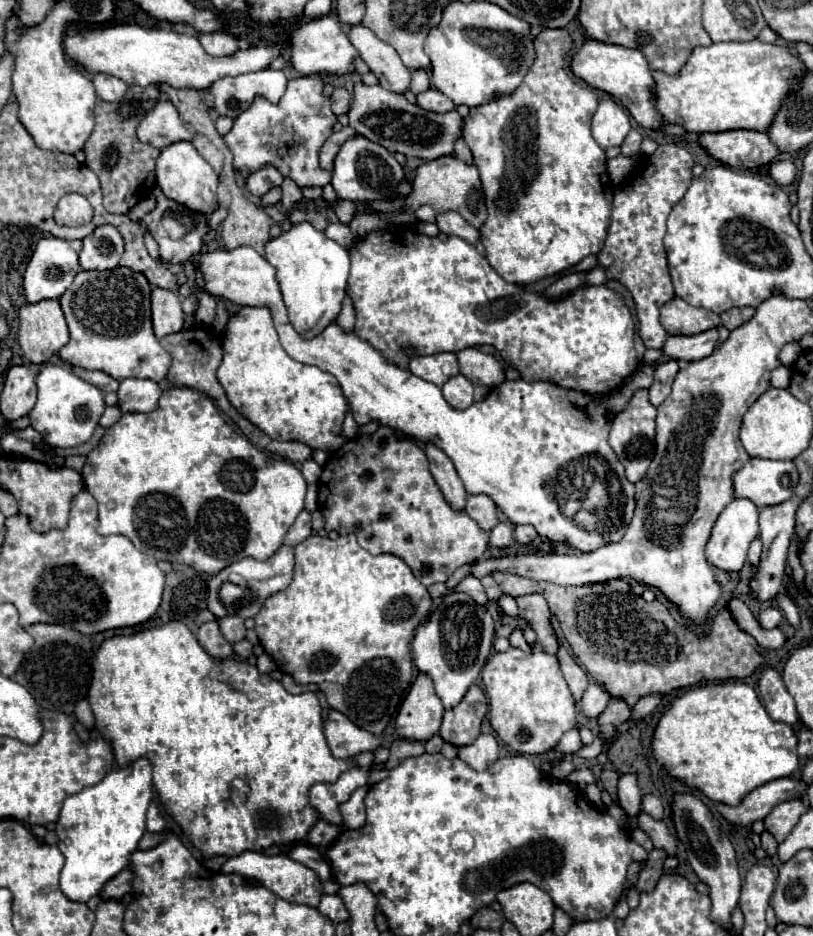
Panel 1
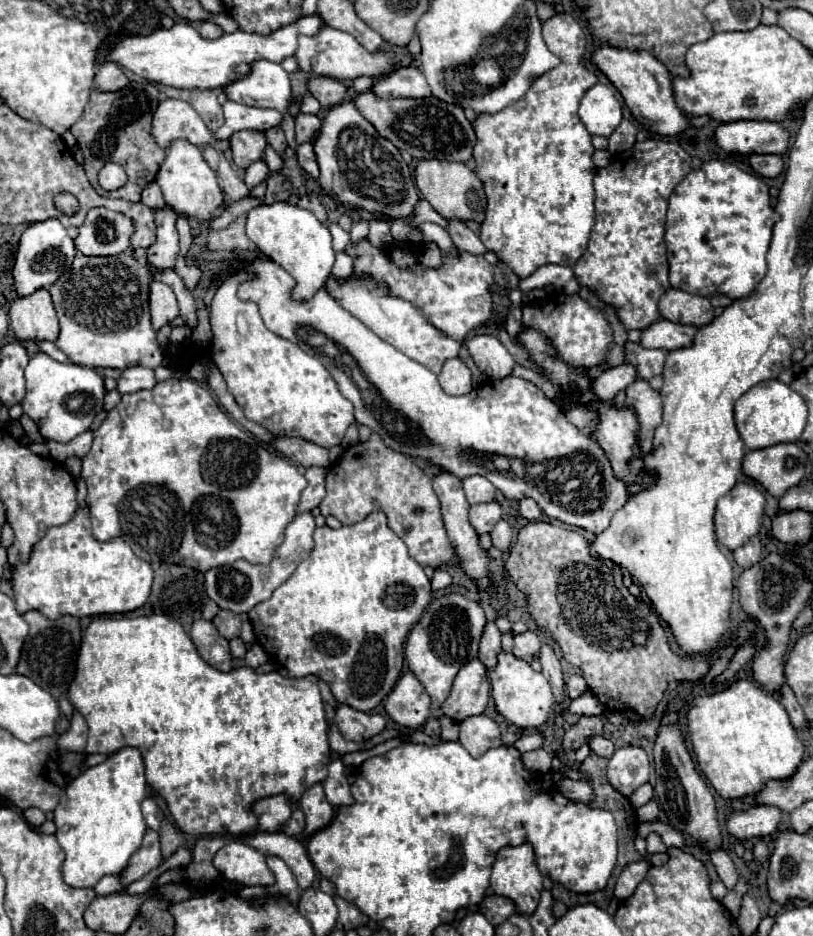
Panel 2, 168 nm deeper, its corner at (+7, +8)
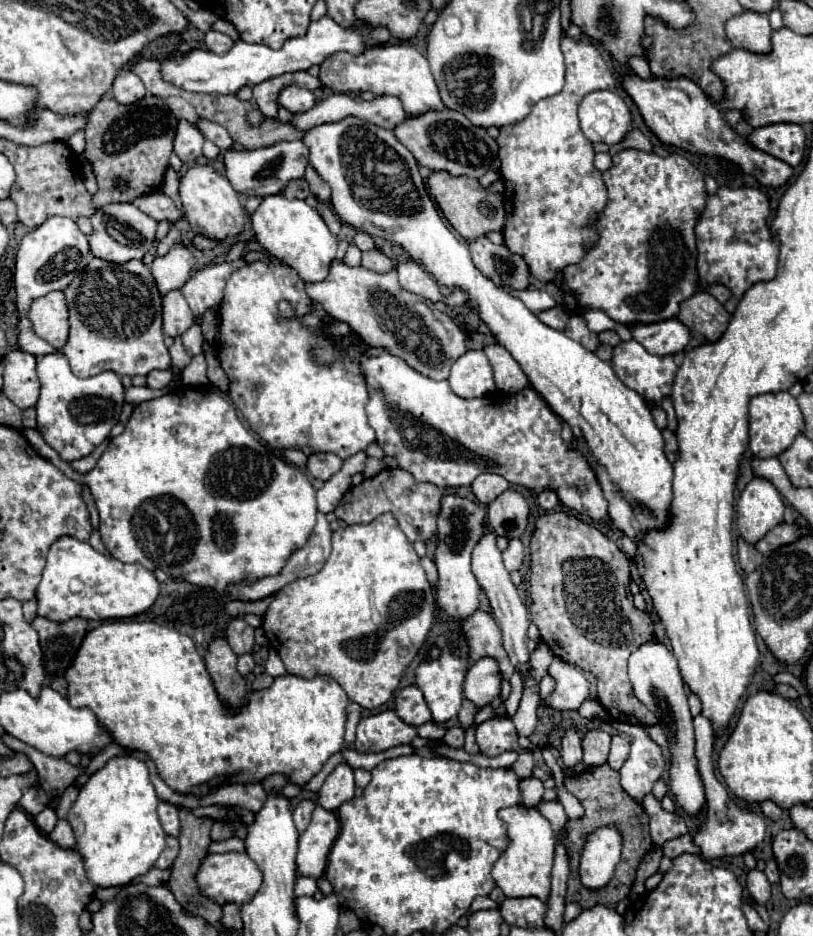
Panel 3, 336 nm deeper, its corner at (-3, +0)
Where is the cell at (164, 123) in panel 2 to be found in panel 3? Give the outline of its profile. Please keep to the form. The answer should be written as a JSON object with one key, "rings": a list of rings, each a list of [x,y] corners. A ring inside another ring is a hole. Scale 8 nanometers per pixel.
{"rings":[[[179,120],[177,126],[177,136],[175,136],[175,154],[183,160],[183,162],[193,162],[197,160],[203,152],[203,134],[199,132],[199,128],[187,120]]]}

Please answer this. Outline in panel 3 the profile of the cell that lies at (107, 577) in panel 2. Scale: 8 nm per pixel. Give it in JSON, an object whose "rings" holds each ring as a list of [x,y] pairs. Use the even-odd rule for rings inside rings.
{"rings":[[[63,536],[51,544],[47,566],[37,588],[37,614],[53,622],[65,622],[75,616],[85,620],[117,620],[149,610],[157,596],[159,582],[147,568],[111,560],[95,552],[89,542]]]}

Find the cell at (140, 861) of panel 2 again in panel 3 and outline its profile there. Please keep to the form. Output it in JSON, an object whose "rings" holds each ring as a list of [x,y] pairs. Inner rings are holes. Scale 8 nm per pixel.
{"rings":[[[167,836],[167,846],[161,852],[161,856],[159,856],[155,866],[157,868],[169,868],[173,864],[173,860],[177,858],[177,854],[179,854],[179,840],[175,836]]]}

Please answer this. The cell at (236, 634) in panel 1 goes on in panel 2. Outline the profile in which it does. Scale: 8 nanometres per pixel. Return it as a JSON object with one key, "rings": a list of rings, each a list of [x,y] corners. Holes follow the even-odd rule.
{"rings":[[[219,610],[217,616],[213,618],[213,624],[217,626],[219,634],[227,640],[233,640],[233,638],[239,636],[241,618],[239,618],[239,614],[233,614],[231,610]]]}

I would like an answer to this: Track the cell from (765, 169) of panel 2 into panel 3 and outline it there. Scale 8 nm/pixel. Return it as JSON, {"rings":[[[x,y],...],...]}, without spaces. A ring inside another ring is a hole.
{"rings":[[[629,74],[623,80],[625,92],[633,98],[637,104],[645,124],[649,130],[663,142],[693,154],[705,154],[705,156],[717,156],[725,158],[733,164],[737,164],[743,172],[755,176],[759,184],[763,186],[783,186],[791,174],[793,168],[755,148],[747,138],[739,136],[725,120],[725,114],[715,106],[715,102],[689,78],[675,78],[675,80],[665,80],[665,78],[653,78],[653,80],[643,80],[637,74]]]}

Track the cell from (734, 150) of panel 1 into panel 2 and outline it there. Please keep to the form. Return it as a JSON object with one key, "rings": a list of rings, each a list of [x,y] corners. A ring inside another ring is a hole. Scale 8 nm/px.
{"rings":[[[739,120],[721,124],[715,130],[715,142],[725,152],[737,154],[783,154],[789,144],[789,132],[777,122]]]}

